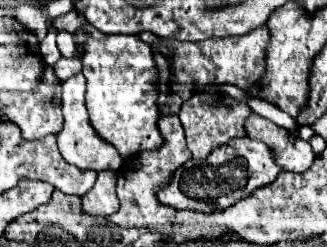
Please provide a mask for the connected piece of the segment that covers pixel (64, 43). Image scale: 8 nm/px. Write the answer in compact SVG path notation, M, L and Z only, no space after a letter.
M67 31L57 32L56 43L59 50L61 50L61 56L65 58L75 58L77 50L73 48L73 36Z

